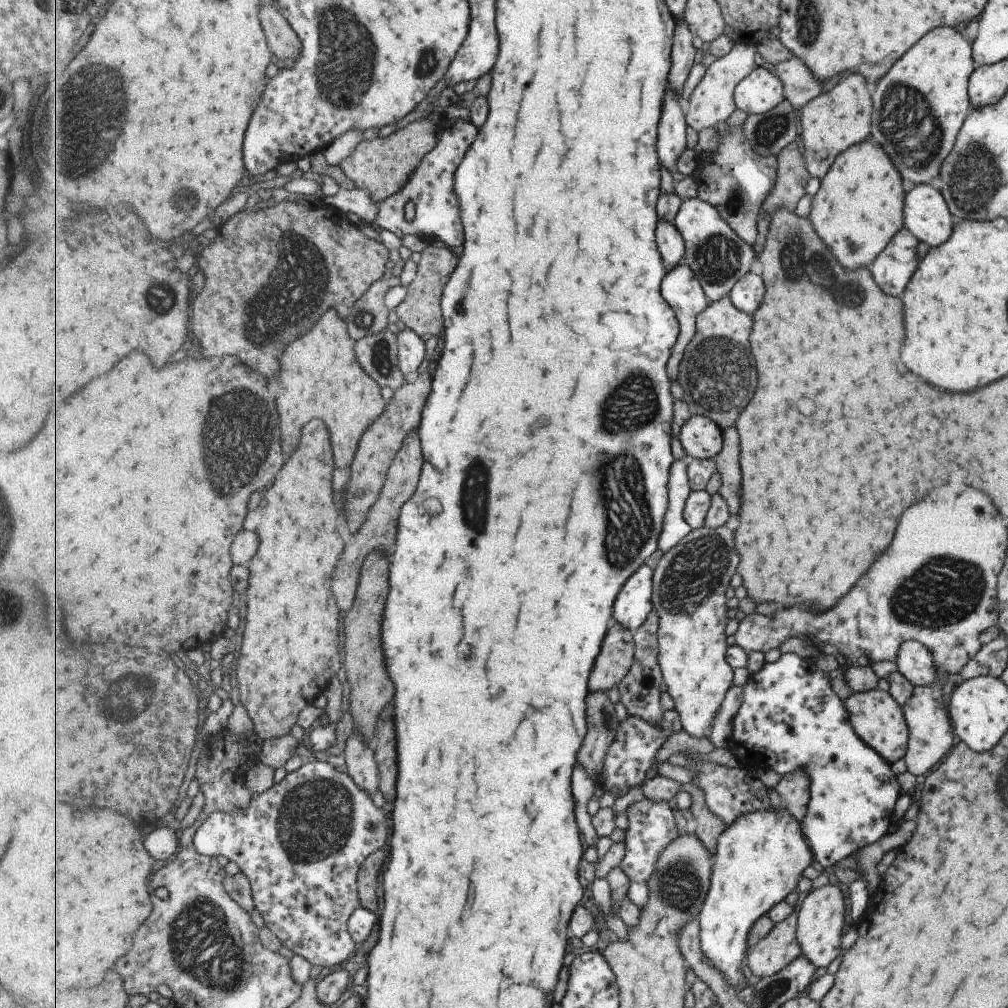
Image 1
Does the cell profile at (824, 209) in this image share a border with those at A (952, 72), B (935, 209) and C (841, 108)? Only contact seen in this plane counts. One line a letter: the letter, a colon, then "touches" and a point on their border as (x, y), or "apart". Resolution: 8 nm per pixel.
A: touches (891, 162)
B: touches (901, 208)
C: touches (836, 155)

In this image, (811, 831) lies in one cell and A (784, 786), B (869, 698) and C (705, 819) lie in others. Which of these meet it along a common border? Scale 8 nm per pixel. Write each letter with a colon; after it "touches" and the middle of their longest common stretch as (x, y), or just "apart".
A: touches (810, 786)
B: touches (866, 744)
C: apart

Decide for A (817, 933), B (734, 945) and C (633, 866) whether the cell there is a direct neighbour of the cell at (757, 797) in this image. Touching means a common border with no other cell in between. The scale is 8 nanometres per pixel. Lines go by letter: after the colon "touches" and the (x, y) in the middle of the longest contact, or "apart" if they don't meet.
A: apart
B: touches (748, 813)
C: apart

